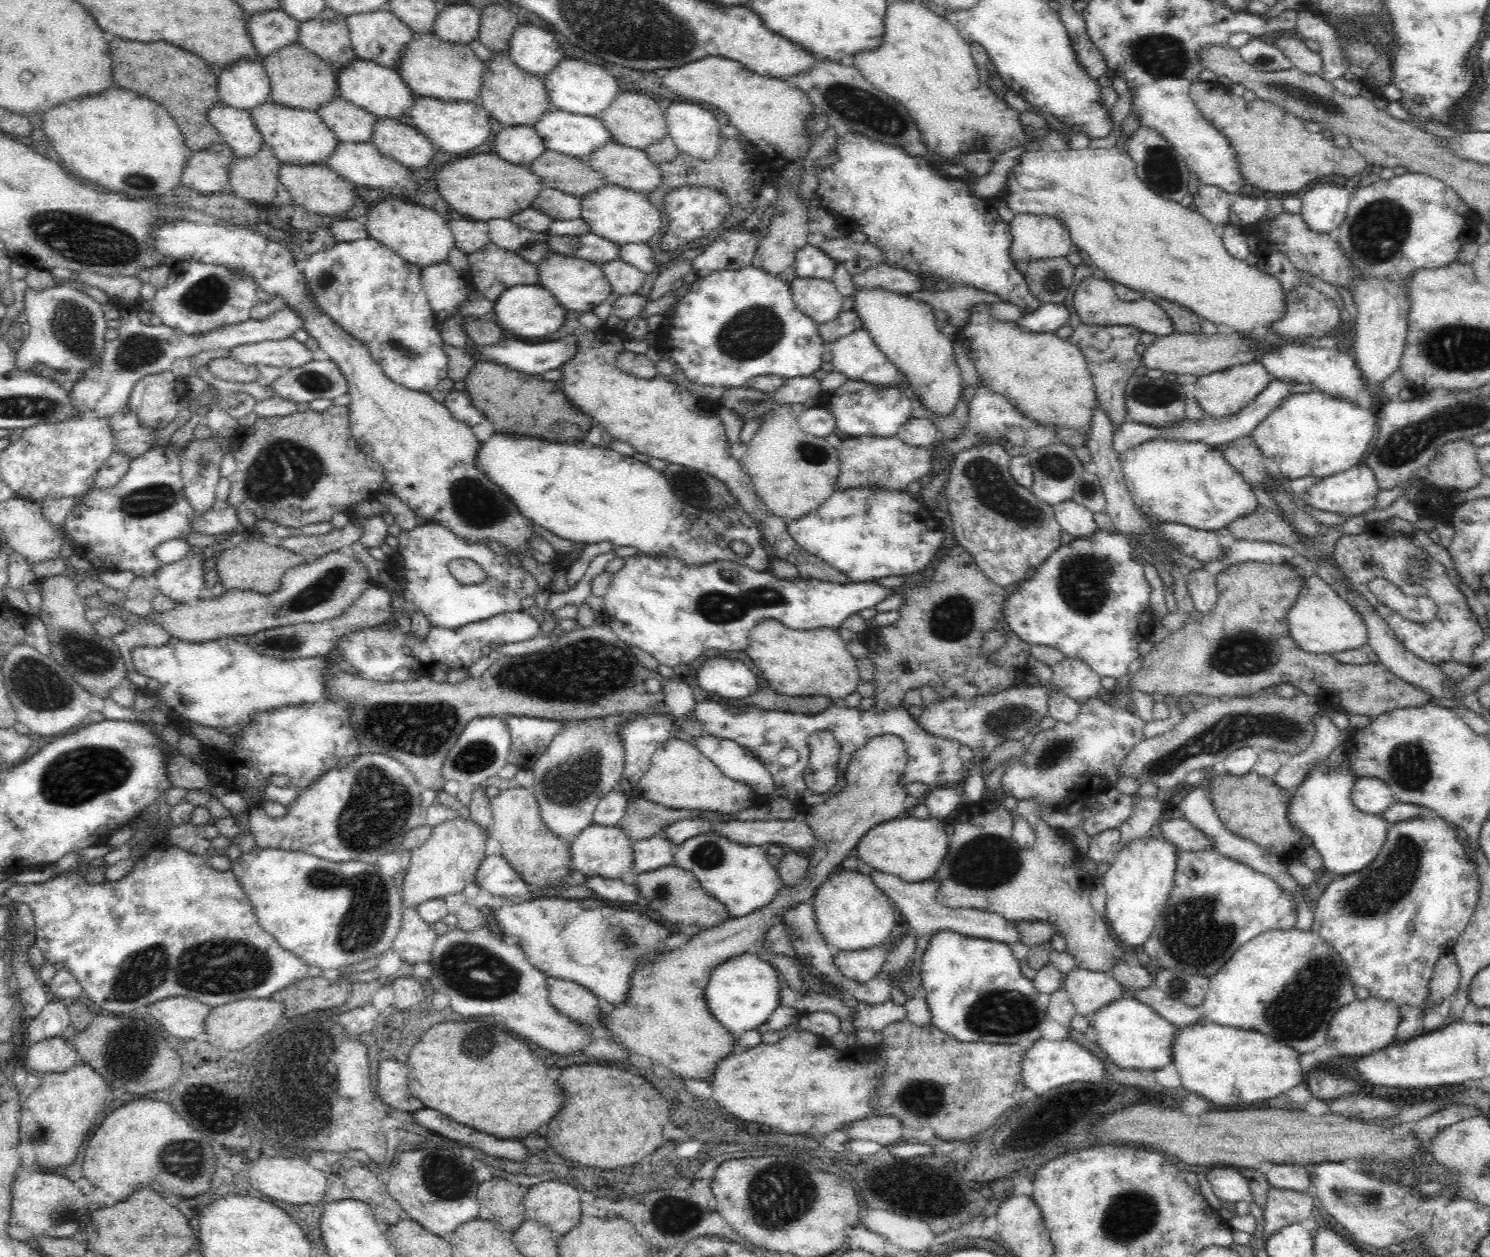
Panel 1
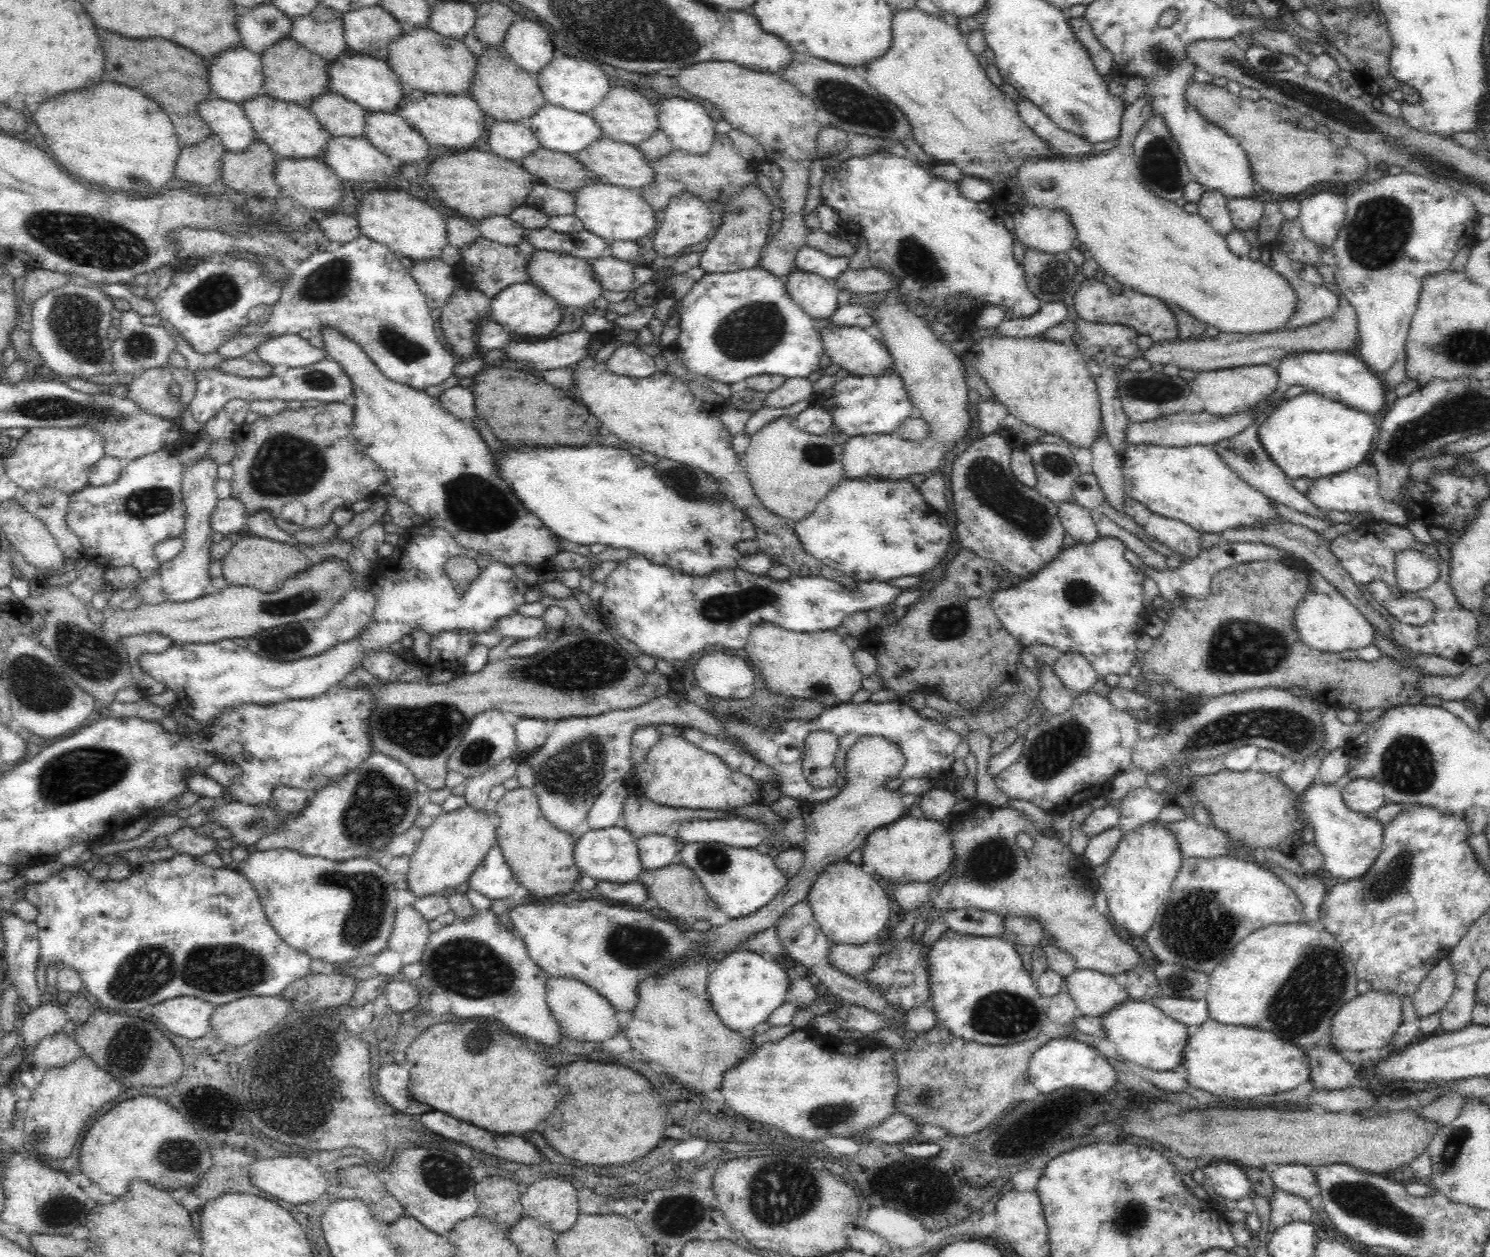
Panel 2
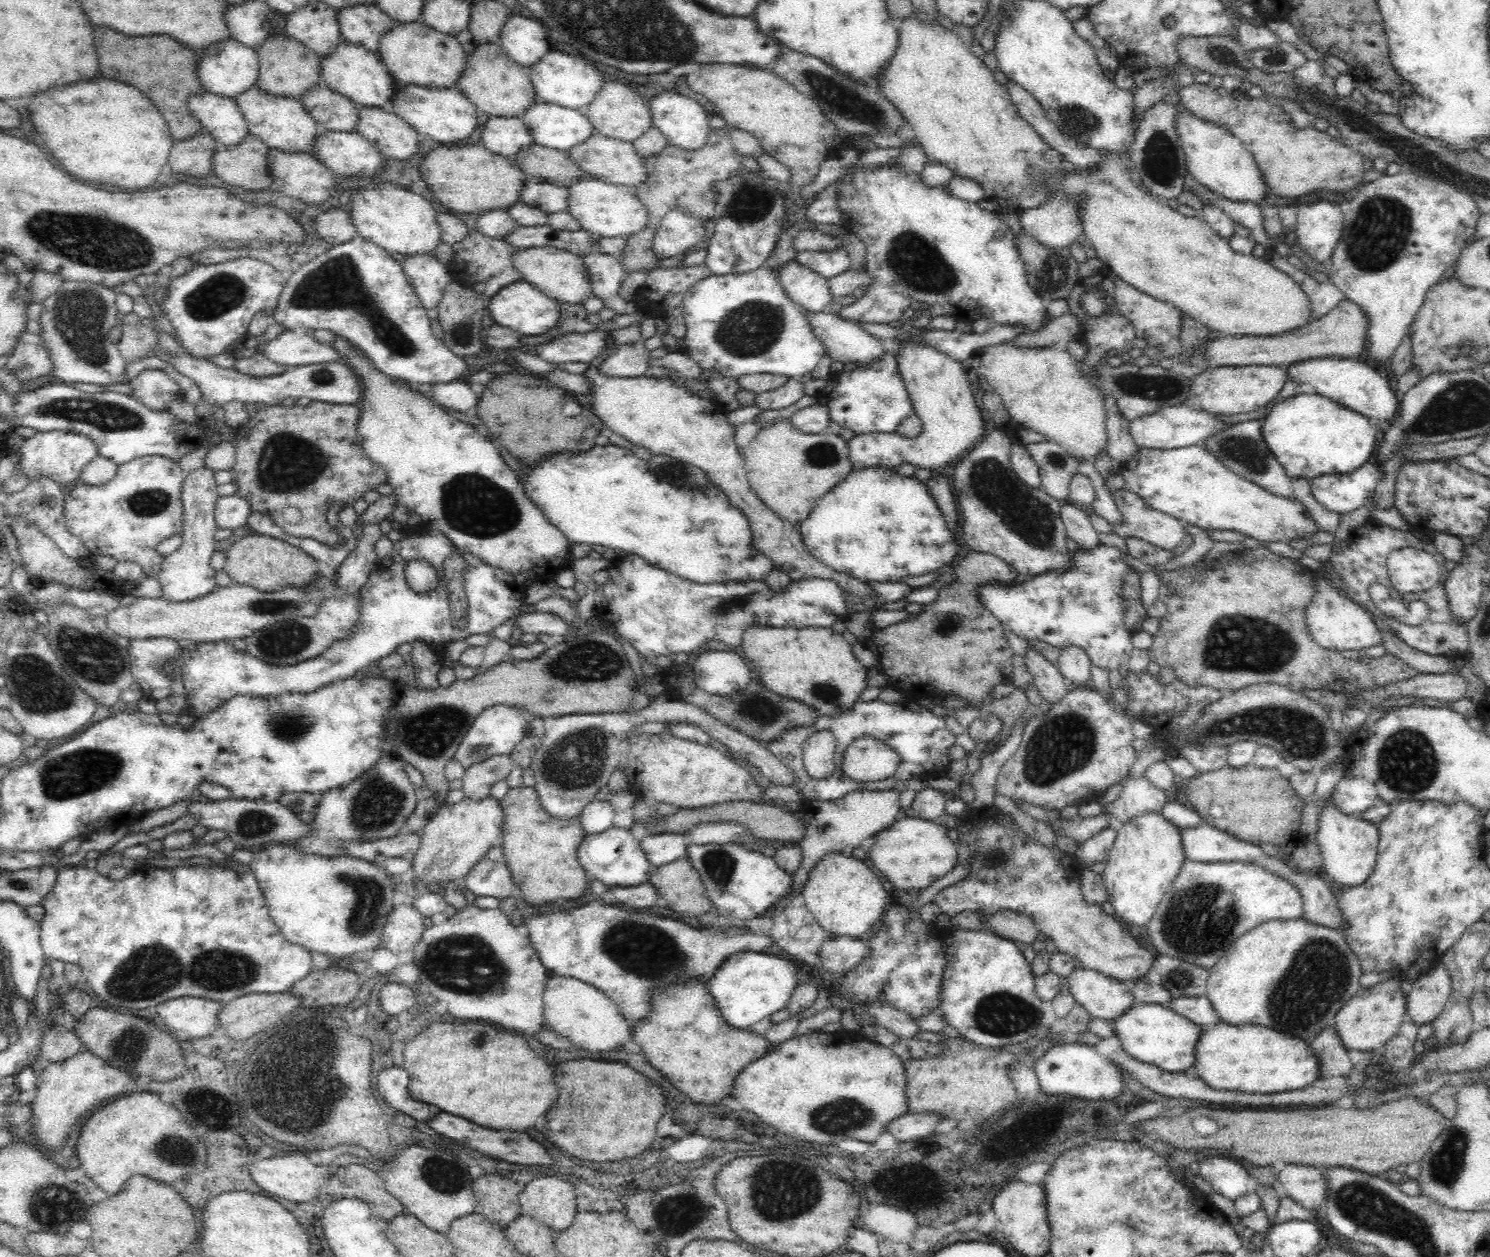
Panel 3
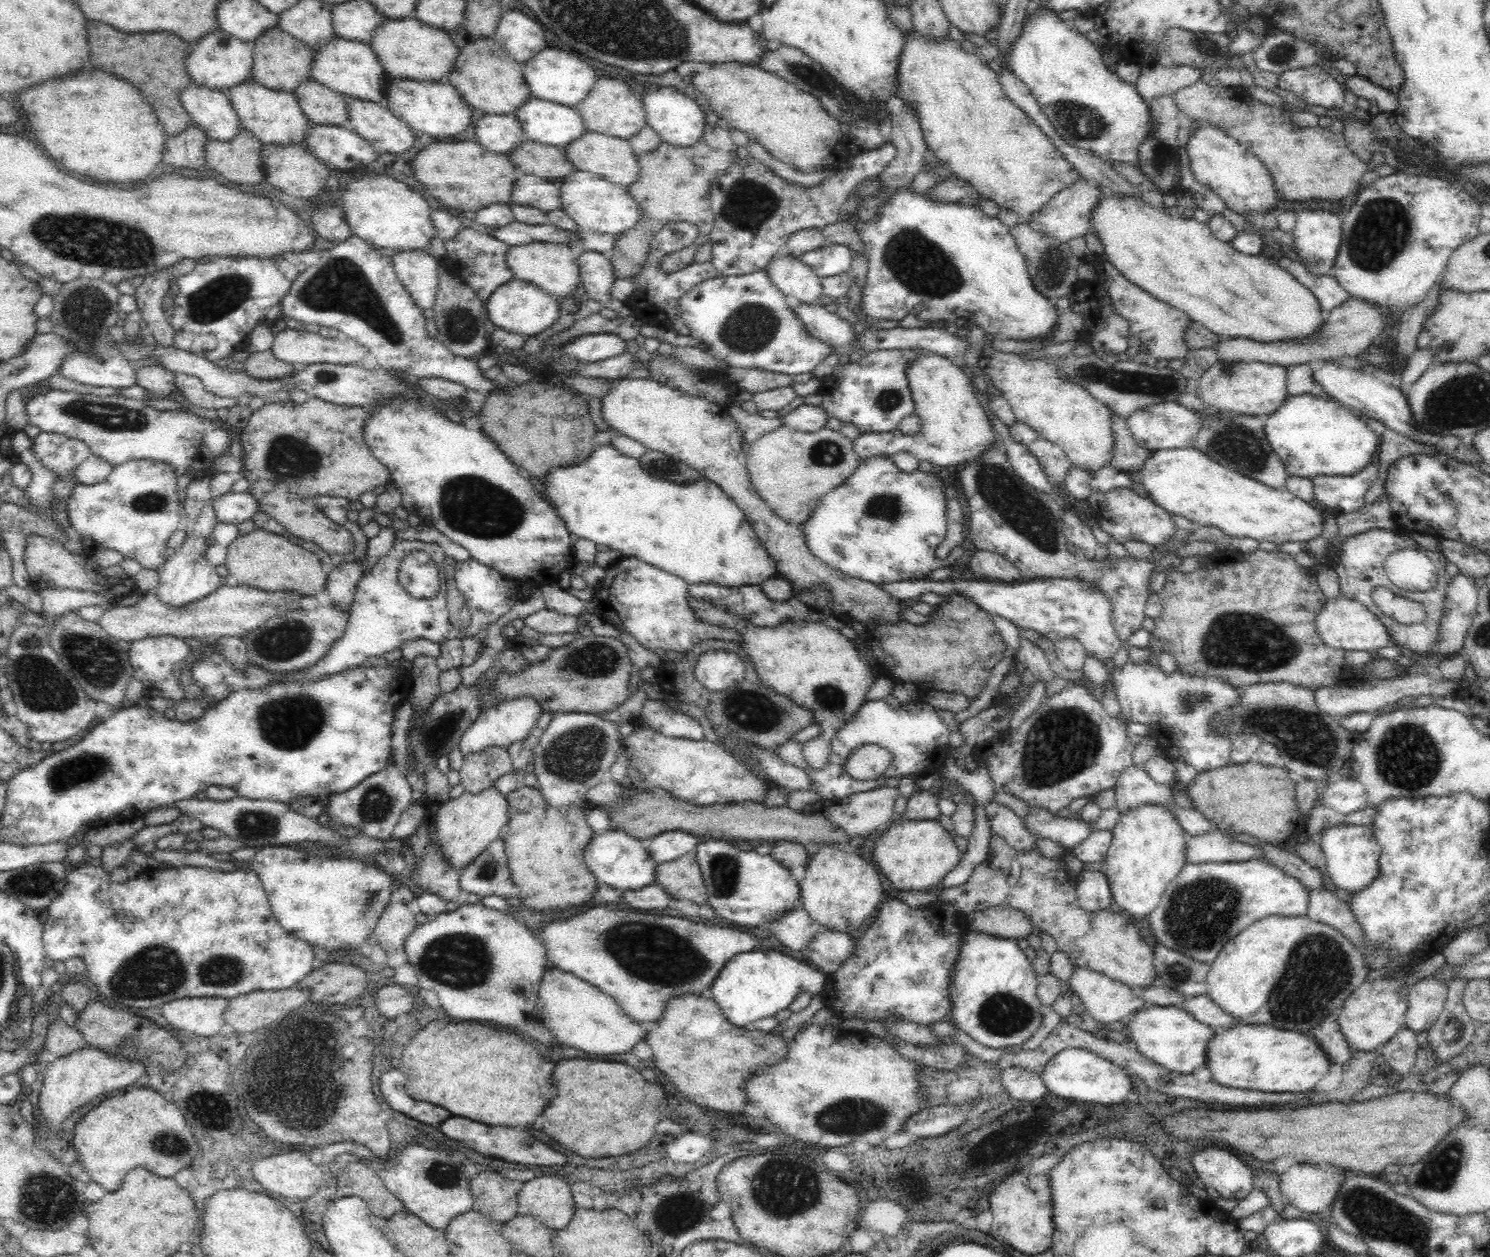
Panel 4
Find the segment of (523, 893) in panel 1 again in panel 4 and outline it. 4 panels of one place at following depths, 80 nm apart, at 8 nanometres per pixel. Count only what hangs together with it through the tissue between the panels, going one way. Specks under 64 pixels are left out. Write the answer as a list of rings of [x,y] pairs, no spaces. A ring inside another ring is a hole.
[[[502,838],[487,846],[460,872],[462,890],[478,896],[510,896],[516,885],[511,879]]]

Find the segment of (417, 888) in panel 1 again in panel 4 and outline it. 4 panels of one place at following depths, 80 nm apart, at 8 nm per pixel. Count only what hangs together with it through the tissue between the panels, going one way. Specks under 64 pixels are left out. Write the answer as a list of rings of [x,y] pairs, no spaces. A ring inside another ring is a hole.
[[[495,787],[487,788],[480,794],[464,793],[456,799],[450,799],[442,804],[436,818],[428,824],[430,841],[434,847],[440,847],[442,859],[448,861],[452,868],[460,872],[470,864],[490,843],[502,838],[508,824],[508,801],[504,794]]]

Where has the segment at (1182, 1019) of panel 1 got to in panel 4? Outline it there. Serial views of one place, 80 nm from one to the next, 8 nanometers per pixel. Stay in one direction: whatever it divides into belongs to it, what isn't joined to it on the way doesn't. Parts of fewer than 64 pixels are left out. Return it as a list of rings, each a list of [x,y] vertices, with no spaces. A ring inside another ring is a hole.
[[[1207,994],[1186,997],[1180,1008],[1184,1009],[1186,1013],[1190,1013],[1196,1021],[1210,1027],[1214,1033],[1240,1024],[1234,1017],[1228,1016],[1228,1013],[1216,1005]]]

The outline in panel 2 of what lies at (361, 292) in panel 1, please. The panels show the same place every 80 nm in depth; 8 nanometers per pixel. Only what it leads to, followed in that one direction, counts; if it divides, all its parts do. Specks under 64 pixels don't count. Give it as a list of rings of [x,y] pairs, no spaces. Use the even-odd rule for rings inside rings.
[[[360,235],[326,251],[314,252],[290,275],[269,319],[262,324],[249,321],[234,329],[228,340],[238,336],[307,334],[310,328],[331,326],[357,342],[391,381],[424,391],[452,376],[454,356],[436,337],[426,297],[411,271],[387,246]]]

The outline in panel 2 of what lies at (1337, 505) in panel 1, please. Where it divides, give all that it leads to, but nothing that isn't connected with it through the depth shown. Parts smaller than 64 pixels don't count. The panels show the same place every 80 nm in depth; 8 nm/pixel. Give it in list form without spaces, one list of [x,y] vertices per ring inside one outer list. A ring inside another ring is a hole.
[[[1365,462],[1354,466],[1347,472],[1314,479],[1305,496],[1314,503],[1315,507],[1324,511],[1372,512],[1373,516],[1380,521],[1394,526],[1406,527],[1410,518],[1404,513],[1404,509],[1380,497],[1378,476],[1376,467],[1369,462]]]

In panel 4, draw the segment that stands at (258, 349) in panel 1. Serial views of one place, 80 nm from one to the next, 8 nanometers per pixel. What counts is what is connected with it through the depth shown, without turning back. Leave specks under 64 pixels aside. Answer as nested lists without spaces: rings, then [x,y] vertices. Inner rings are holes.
[[[303,328],[285,329],[274,336],[271,344],[276,359],[301,367],[312,363],[358,364],[368,349],[350,338],[323,338]]]

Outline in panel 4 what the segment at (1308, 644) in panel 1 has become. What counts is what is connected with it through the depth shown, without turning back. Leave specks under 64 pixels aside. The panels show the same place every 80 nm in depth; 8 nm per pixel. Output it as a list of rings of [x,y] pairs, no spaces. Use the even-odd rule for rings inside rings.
[[[1326,597],[1324,606],[1320,606],[1320,610],[1316,612],[1314,625],[1316,625],[1318,637],[1324,641],[1324,645],[1335,649],[1374,652],[1376,649],[1388,646],[1389,632],[1380,619],[1360,602],[1346,597]]]

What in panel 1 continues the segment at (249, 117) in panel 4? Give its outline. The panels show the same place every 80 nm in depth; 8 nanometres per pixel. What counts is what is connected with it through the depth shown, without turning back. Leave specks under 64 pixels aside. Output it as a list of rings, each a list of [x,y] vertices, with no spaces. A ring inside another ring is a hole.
[[[268,101],[249,113],[263,136],[263,142],[274,151],[276,158],[282,163],[296,166],[325,164],[339,143],[336,135],[324,124],[316,111],[294,109]]]

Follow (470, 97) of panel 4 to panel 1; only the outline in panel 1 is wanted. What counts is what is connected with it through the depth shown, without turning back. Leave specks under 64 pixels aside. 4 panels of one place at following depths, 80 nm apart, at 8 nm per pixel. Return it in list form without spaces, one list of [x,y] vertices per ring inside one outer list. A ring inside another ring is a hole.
[[[507,49],[495,51],[493,57],[486,63],[484,82],[482,83],[481,105],[489,116],[496,118],[503,127],[535,126],[535,124],[553,108],[543,79],[538,78],[516,66],[512,62]]]

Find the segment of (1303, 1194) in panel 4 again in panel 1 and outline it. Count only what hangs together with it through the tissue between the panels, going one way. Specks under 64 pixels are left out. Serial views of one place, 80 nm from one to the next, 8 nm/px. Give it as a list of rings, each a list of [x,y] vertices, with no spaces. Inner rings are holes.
[[[1269,1164],[1262,1168],[1271,1187],[1306,1192],[1311,1184],[1305,1165]]]

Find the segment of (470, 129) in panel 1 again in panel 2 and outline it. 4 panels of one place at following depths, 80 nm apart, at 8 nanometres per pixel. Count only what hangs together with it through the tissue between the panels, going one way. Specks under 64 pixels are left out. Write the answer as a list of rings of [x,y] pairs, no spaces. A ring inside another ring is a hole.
[[[414,91],[405,95],[400,101],[397,113],[426,140],[429,146],[446,146],[448,150],[462,151],[468,149],[484,132],[485,113],[471,95],[435,95]]]

